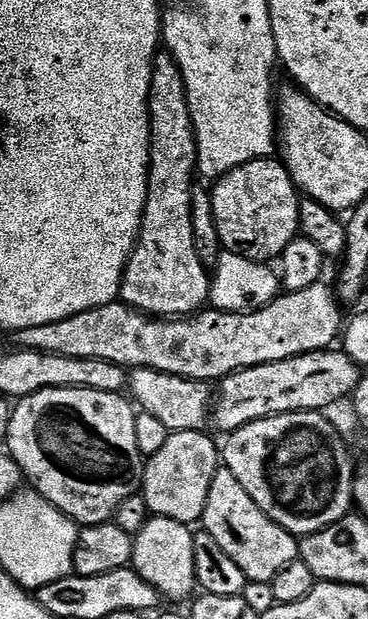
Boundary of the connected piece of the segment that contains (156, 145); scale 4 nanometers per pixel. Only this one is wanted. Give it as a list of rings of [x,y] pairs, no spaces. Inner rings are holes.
[[[159,53],[155,56],[155,62],[151,65],[151,96],[147,104],[151,118],[151,168],[147,174],[147,200],[135,250],[131,252],[131,260],[123,271],[121,299],[128,307],[134,307],[144,315],[186,317],[196,314],[206,304],[203,302],[211,291],[211,279],[207,276],[208,264],[197,253],[197,245],[193,241],[191,182],[197,179],[199,150],[187,104],[183,74],[170,53]]]

